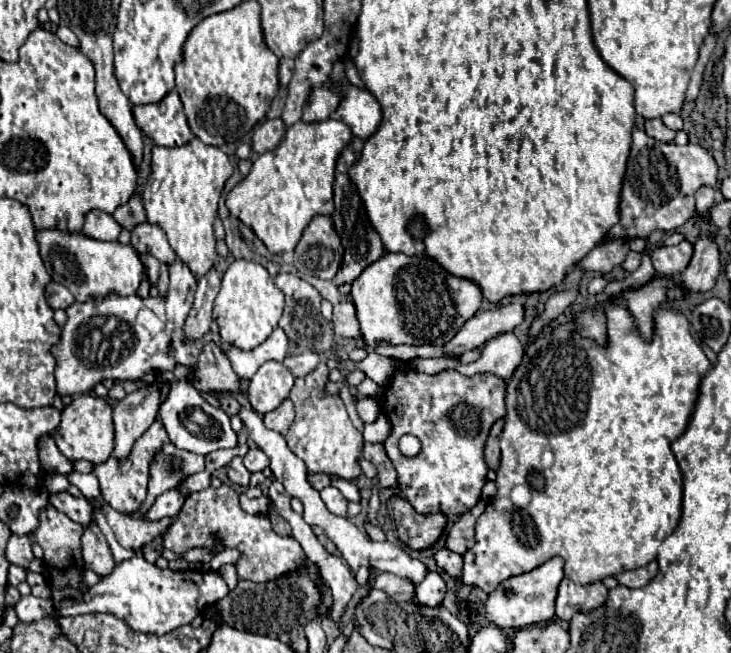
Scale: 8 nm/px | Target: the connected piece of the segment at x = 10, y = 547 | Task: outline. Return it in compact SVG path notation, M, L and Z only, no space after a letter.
M11 536L9 544L7 544L7 560L11 564L17 564L21 568L29 568L31 560L33 560L33 552L31 552L31 540L27 536Z

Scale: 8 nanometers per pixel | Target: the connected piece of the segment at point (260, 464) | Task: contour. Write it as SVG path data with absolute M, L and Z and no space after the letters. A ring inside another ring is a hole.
M251 448L245 456L243 456L243 462L245 462L245 468L249 472L263 472L267 466L269 466L269 458L263 450L259 448Z

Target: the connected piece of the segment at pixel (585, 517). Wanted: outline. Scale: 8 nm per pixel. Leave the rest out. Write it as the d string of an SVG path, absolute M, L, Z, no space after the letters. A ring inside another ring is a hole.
M609 306L607 308L607 336L609 336L609 344L597 346L593 340L583 338L575 332L575 324L567 322L561 324L553 330L549 330L543 338L535 340L531 346L527 346L523 362L519 364L519 368L515 370L513 378L506 385L505 403L506 415L504 417L504 428L501 432L501 466L497 470L497 494L495 494L495 502L489 502L485 512L477 518L475 522L475 540L477 544L465 552L465 564L463 564L463 584L471 584L471 586L479 586L485 592L493 592L503 580L529 572L533 568L537 568L539 564L547 562L553 556L561 556L565 560L565 576L569 580L573 580L575 584L595 584L601 582L607 576L615 576L621 574L625 570L635 570L641 566L647 566L651 560L657 558L657 550L659 544L675 530L679 518L681 518L681 496L683 496L683 476L681 470L677 466L677 460L671 452L671 442L677 440L689 426L697 396L699 396L699 384L703 380L703 376L709 370L709 360L704 354L700 343L695 342L691 332L689 332L689 322L687 318L677 312L677 310L667 310L661 308L655 314L655 334L651 342L645 342L637 328L633 318L629 316L629 312L621 306ZM545 450L551 450L555 454L555 464L551 468L543 468L541 466L541 454ZM517 484L525 484L531 490L531 502L527 508L515 508L509 494Z

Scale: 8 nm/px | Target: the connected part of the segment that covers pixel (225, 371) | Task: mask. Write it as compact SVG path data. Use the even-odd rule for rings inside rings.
M207 342L201 348L193 386L199 388L201 392L225 388L233 394L239 394L239 380L217 342Z

